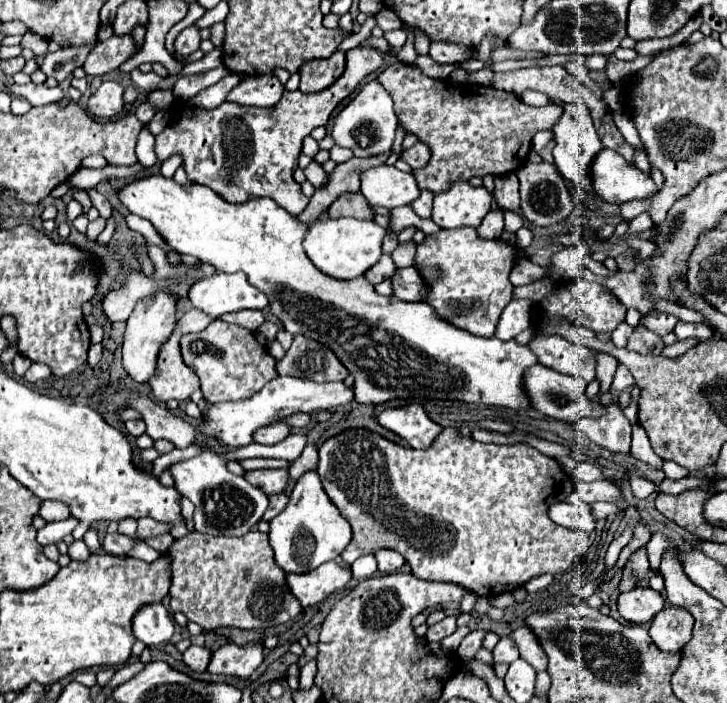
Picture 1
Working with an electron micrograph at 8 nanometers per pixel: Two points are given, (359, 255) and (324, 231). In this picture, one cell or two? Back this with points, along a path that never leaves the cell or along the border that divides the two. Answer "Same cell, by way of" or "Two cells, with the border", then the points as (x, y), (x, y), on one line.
Same cell, by way of (340, 246)

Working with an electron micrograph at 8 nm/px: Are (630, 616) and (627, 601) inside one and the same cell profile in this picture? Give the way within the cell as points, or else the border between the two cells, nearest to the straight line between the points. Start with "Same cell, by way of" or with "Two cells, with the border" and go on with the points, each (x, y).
Same cell, by way of (628, 609)

